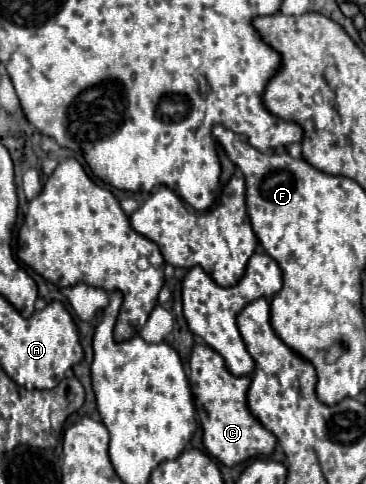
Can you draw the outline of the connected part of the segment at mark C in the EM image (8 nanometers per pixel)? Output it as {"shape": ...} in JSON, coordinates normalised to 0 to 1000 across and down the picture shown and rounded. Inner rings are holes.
{"shape":[[[536,711],[530,723],[525,723],[525,736],[519,736],[519,802],[525,802],[525,814],[536,822],[536,831],[557,843],[568,868],[552,876],[552,913],[557,913],[557,926],[568,938],[590,946],[596,955],[607,955],[612,963],[645,963],[689,942],[732,942],[749,934],[754,926],[754,901],[727,888],[678,847],[678,835],[672,835],[672,810],[678,810],[678,798],[683,798],[683,777],[639,777],[628,773],[628,764],[617,760],[612,752],[612,740],[579,723],[574,715],[563,711]]]}

